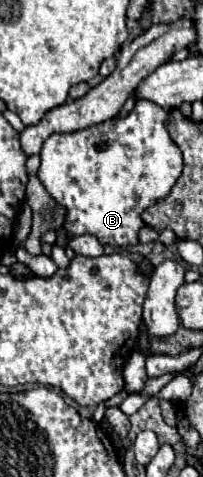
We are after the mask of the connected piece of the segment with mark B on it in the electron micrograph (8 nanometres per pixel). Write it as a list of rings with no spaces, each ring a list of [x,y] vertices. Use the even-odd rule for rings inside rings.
[[[138,99],[134,109],[128,115],[116,115],[114,119],[108,119],[104,123],[98,123],[94,127],[74,131],[74,133],[64,133],[64,135],[50,135],[40,151],[40,181],[44,189],[50,193],[50,197],[66,209],[66,221],[64,229],[68,239],[78,237],[84,233],[90,233],[98,237],[102,245],[112,245],[112,247],[126,247],[126,245],[138,245],[138,231],[144,227],[142,221],[142,211],[158,201],[162,201],[178,181],[182,173],[182,153],[178,145],[172,141],[166,121],[168,121],[170,111],[164,107],[148,101],[148,99]],[[122,163],[144,163],[144,185],[132,173],[128,167]]]

